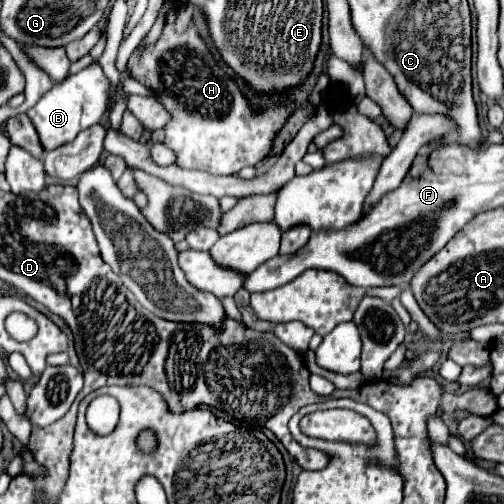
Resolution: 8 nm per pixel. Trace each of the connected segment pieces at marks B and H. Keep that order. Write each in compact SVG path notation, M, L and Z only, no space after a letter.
M98 62L86 66L84 70L68 76L62 84L56 84L54 88L50 88L36 102L36 106L32 106L28 110L28 118L32 120L34 128L38 130L44 150L52 150L56 146L72 142L78 136L78 132L98 124L112 104L110 88L112 88L112 84L106 78L106 74Z
M170 12L160 40L128 60L130 74L150 88L172 112L172 120L164 126L164 144L176 152L176 164L182 168L206 170L210 174L236 174L244 166L256 166L256 162L270 152L276 132L294 108L272 106L262 112L252 112L242 98L240 86L226 74L226 68L216 62L194 26L184 34L176 34L172 28L174 18L176 12Z

